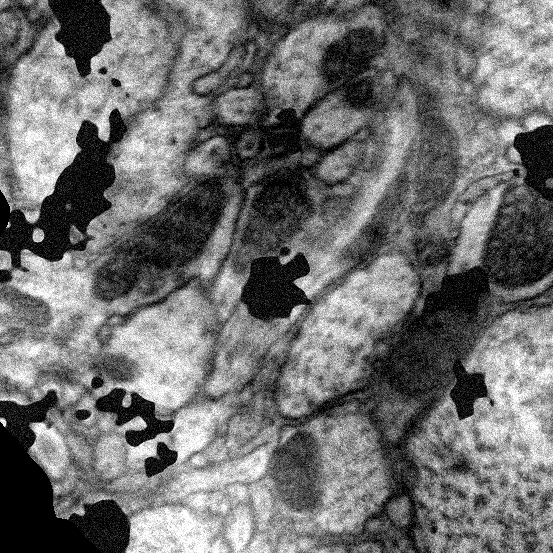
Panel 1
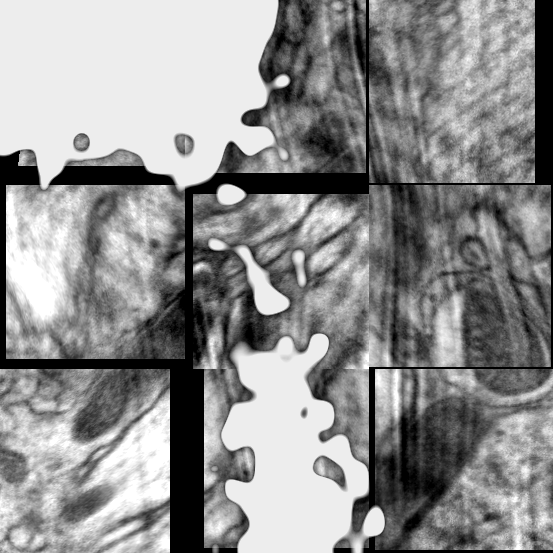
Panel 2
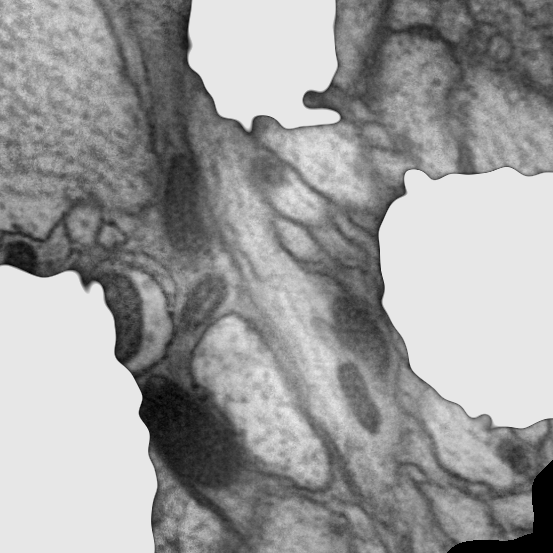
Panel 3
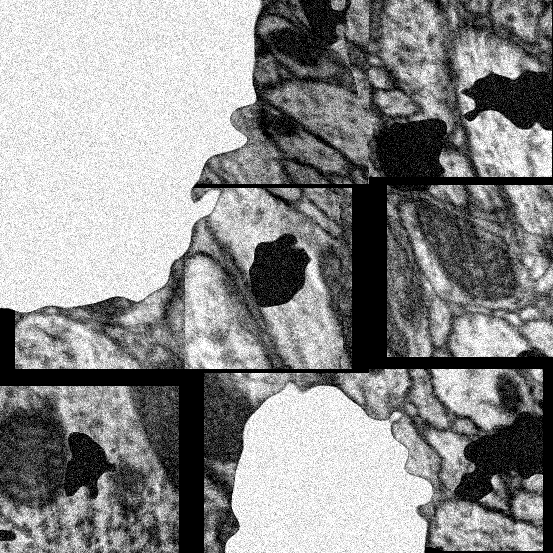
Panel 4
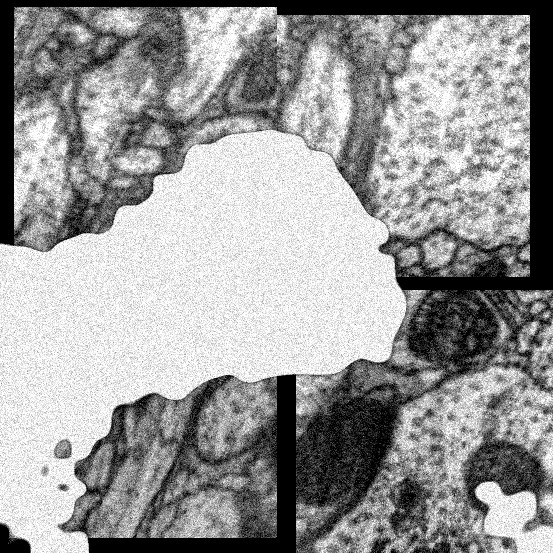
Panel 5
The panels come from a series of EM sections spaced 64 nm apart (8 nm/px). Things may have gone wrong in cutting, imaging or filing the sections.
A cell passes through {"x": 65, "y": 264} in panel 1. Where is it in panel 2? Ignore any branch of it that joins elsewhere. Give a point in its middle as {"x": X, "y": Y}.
{"x": 46, "y": 405}

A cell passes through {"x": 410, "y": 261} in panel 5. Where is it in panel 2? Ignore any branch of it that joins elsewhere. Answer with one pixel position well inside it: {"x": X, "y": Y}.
{"x": 477, "y": 254}

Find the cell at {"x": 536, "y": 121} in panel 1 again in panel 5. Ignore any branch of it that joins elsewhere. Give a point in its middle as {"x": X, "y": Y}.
{"x": 438, "y": 248}

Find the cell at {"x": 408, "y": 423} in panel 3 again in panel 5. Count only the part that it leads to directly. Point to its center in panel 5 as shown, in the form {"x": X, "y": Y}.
{"x": 98, "y": 474}

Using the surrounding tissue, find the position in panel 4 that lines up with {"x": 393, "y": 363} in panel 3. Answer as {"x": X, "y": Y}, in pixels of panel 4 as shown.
{"x": 418, "y": 286}

